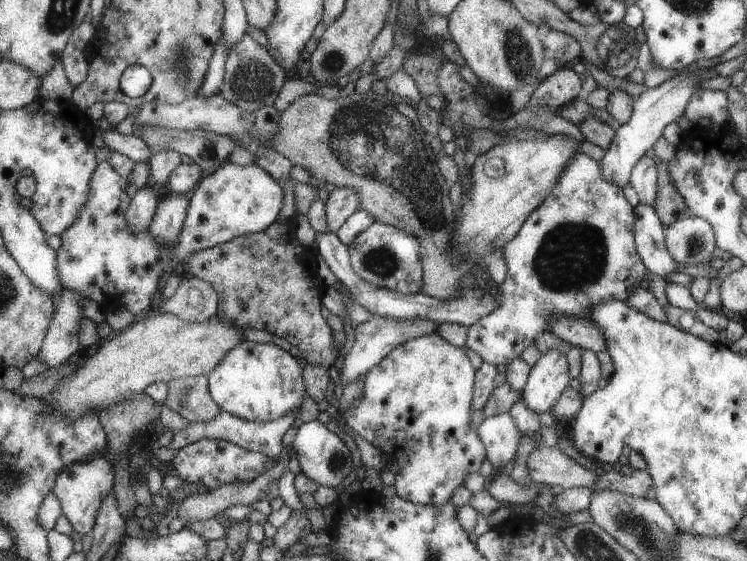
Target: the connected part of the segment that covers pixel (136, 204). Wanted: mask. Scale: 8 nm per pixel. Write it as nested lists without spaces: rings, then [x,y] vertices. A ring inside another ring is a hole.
[[[149,183],[136,191],[127,213],[129,227],[132,230],[141,231],[149,228],[160,196],[160,190]]]

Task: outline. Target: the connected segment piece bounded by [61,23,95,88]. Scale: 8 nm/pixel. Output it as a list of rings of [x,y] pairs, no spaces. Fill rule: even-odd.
[[[82,23],[69,38],[62,53],[61,61],[74,88],[84,82],[89,75],[89,61],[87,61],[84,52],[94,36],[95,28],[92,23]]]

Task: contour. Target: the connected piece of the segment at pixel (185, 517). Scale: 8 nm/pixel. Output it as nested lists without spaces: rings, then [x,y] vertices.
[[[290,452],[286,460],[275,462],[272,468],[249,483],[240,485],[228,483],[219,490],[210,489],[205,493],[194,492],[180,502],[177,514],[184,523],[187,523],[188,521],[211,519],[232,505],[252,505],[266,498],[270,484],[284,472],[289,460]]]

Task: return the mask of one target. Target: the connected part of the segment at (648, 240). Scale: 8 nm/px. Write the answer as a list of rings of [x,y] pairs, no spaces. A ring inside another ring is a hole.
[[[639,203],[636,207],[636,243],[638,254],[650,272],[663,278],[678,272],[679,262],[669,255],[665,226],[657,217],[654,205]]]

